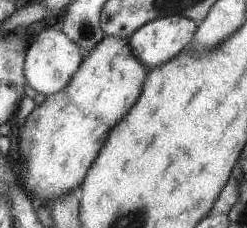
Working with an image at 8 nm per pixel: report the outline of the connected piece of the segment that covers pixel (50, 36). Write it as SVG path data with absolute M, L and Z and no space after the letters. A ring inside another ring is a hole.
M56 23L44 27L42 32L38 32L31 38L25 52L23 75L26 84L45 97L62 90L62 87L66 86L72 78L73 72L76 72L85 54L66 38Z

